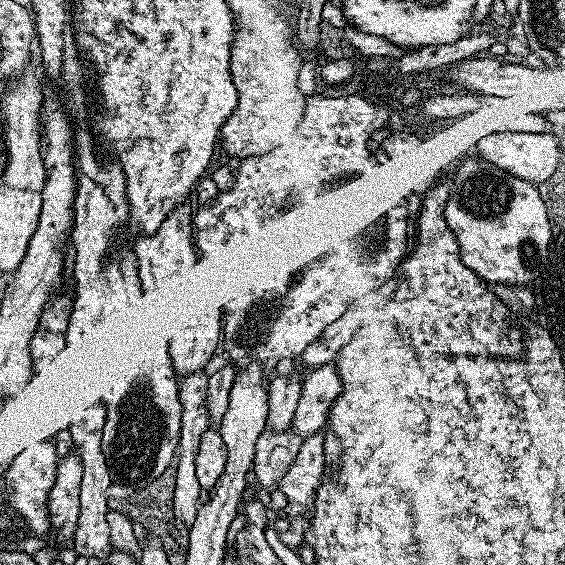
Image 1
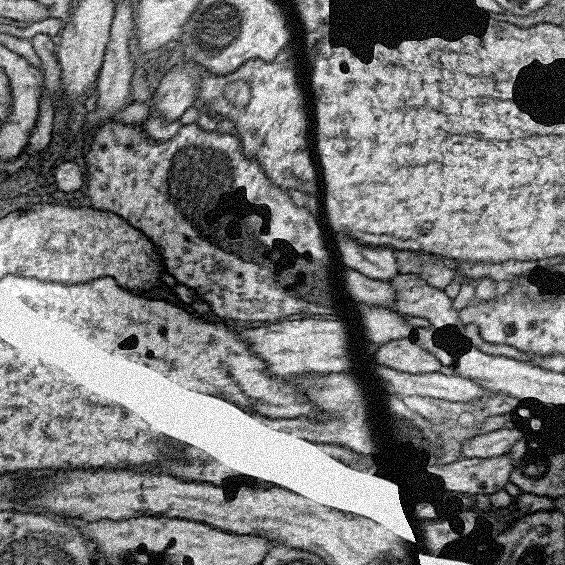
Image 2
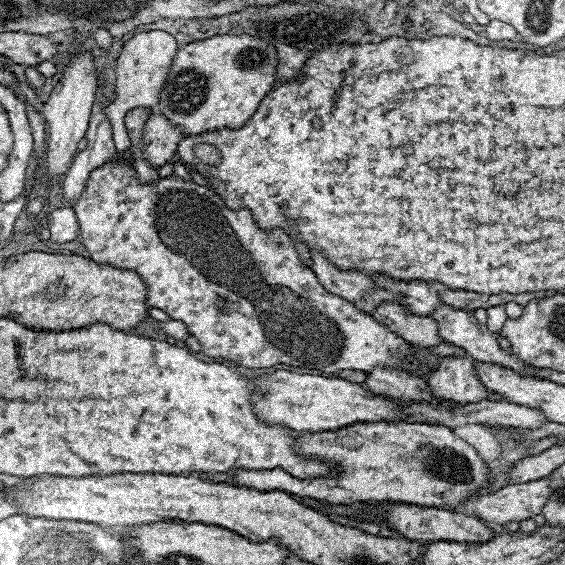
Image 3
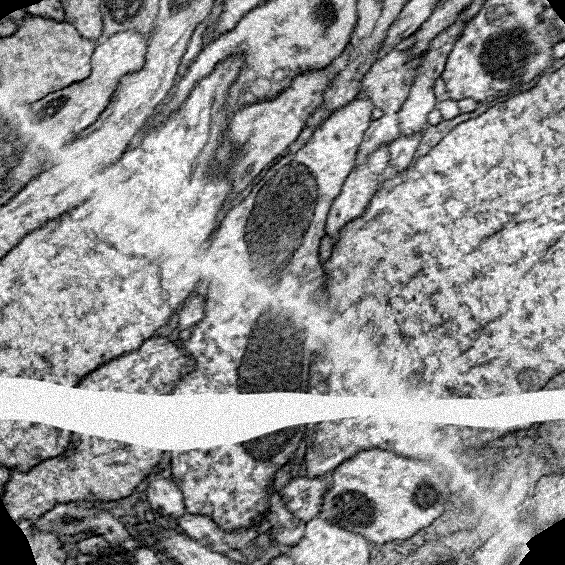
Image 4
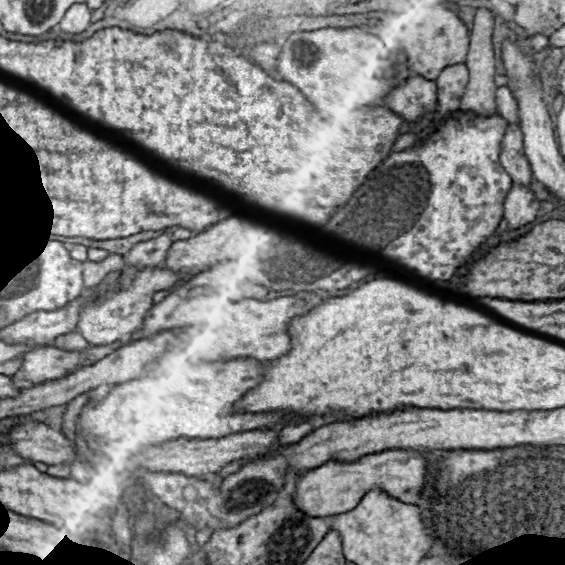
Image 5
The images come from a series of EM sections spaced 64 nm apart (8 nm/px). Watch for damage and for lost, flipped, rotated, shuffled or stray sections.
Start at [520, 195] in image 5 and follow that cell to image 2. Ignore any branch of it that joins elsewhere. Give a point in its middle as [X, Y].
[69, 178]

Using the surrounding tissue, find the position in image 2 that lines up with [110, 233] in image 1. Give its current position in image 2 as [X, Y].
[247, 406]

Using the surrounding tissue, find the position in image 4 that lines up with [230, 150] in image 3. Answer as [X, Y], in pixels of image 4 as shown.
[347, 438]

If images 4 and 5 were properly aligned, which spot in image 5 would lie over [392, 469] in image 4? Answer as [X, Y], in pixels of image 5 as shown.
[325, 95]

